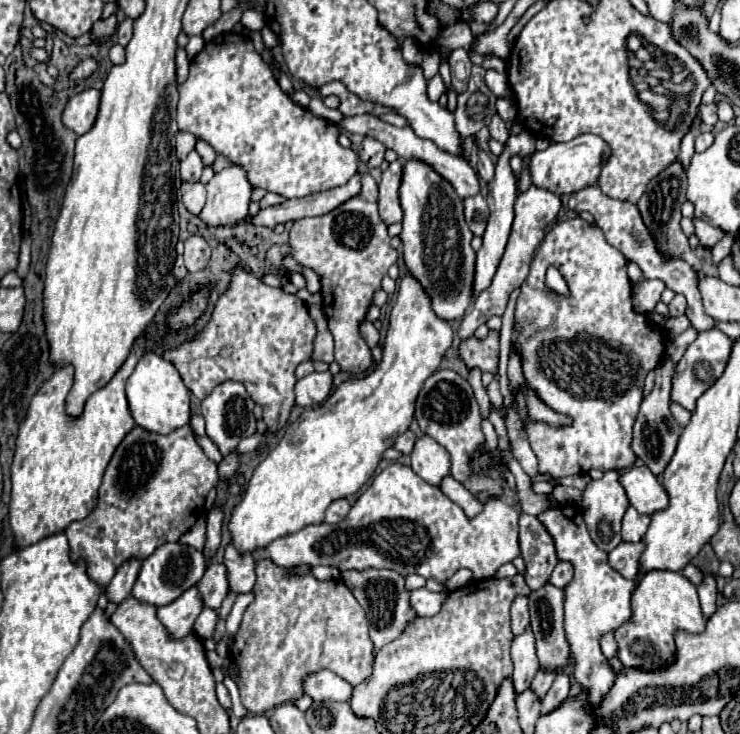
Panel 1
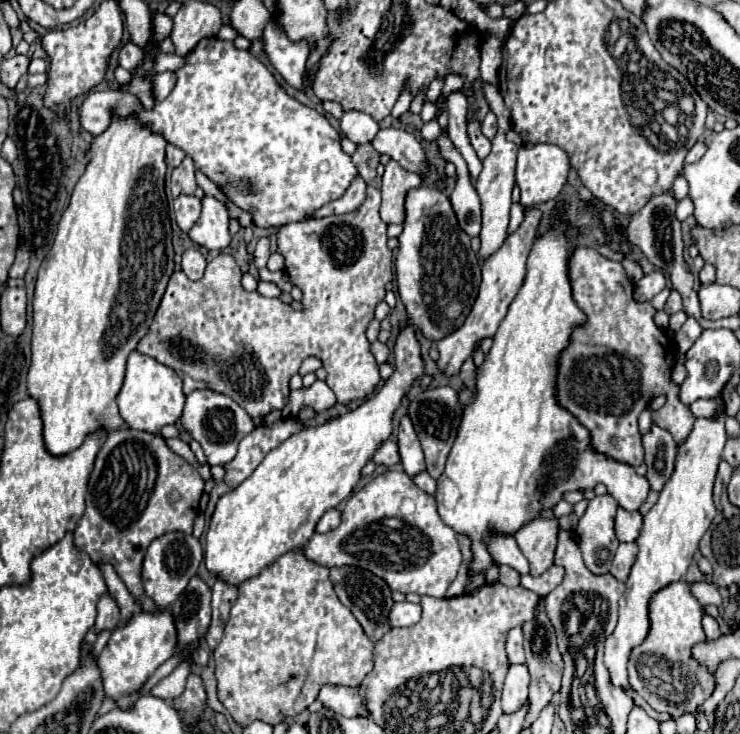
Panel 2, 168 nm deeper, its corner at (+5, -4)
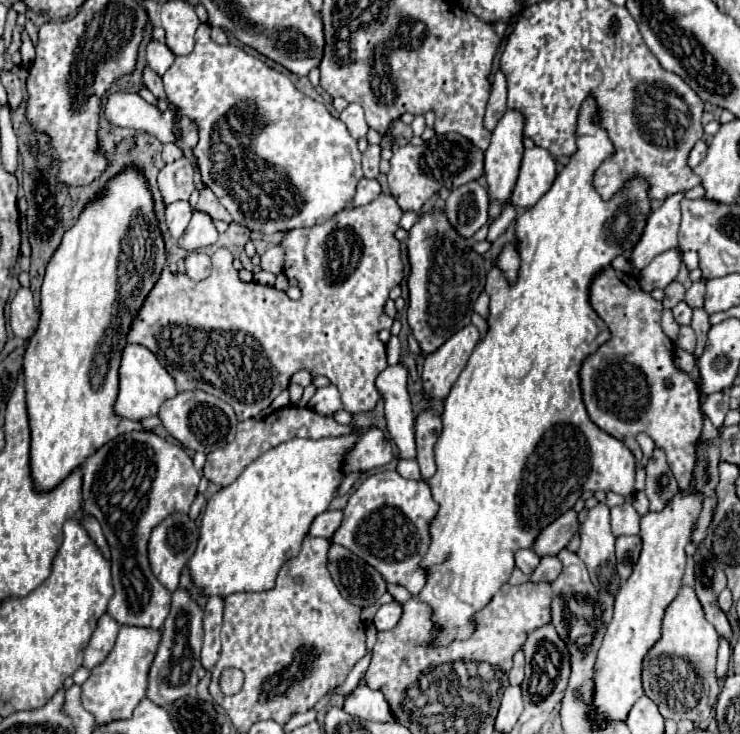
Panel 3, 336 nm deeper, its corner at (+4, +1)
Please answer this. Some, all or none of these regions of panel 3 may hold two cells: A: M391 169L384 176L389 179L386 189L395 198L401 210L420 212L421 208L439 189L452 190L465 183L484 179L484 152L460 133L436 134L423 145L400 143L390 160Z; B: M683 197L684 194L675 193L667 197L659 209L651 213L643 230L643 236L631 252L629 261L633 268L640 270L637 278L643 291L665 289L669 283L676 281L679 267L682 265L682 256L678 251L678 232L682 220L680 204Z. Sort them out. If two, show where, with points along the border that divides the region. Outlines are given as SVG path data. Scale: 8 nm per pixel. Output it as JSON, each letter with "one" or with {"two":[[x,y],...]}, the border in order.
{"A":"one","B":{"two":[[677,248],[673,247],[663,250],[640,270]]}}

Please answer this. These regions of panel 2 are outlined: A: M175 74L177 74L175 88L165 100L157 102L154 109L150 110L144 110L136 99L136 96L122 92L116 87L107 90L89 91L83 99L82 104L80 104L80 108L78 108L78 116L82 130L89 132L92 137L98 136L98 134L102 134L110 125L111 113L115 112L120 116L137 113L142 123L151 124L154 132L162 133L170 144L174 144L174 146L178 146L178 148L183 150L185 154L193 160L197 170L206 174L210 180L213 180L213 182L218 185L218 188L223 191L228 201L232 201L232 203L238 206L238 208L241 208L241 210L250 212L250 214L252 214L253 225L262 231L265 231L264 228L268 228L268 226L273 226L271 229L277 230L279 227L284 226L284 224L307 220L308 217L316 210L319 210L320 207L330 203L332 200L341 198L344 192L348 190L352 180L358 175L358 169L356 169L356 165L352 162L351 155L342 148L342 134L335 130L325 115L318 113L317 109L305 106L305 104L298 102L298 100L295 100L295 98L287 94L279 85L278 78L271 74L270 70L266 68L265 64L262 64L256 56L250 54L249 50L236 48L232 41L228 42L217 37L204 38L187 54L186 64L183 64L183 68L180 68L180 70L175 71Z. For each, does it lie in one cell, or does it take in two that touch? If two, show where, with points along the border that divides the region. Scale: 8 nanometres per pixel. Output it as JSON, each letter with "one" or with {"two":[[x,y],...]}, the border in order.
{"A":"one"}

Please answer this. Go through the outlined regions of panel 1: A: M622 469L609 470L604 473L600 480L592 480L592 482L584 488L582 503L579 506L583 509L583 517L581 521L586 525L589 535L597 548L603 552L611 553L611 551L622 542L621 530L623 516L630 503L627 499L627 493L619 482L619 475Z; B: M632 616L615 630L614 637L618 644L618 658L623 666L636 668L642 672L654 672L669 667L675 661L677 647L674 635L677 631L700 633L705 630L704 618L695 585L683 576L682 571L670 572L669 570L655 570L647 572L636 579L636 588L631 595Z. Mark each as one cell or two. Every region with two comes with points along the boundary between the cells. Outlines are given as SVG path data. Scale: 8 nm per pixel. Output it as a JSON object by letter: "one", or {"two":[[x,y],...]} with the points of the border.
{"A":"one","B":"one"}

